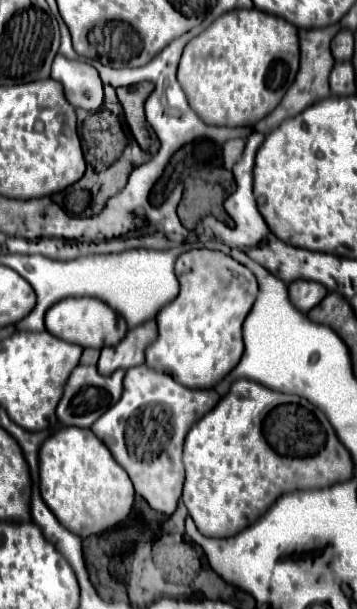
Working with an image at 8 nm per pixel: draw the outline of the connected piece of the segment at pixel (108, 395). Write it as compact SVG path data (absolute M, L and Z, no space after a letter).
M79 365L73 369L67 385L65 385L65 393L59 401L59 407L57 407L57 417L63 425L75 425L75 427L91 427L107 409L111 409L119 399L121 399L121 393L123 393L123 377L125 377L125 371L115 371L113 375L109 377L103 377L97 367L93 365Z

